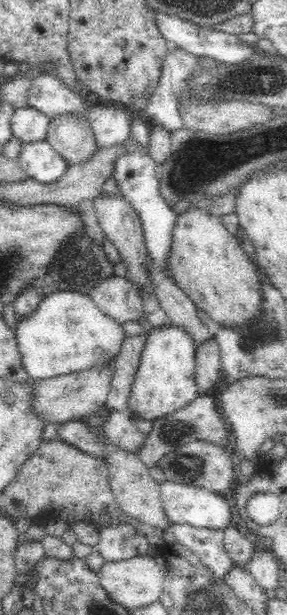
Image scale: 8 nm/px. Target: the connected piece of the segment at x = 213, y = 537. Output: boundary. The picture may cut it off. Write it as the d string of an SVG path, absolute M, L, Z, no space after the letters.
M170 524L168 528L177 543L189 548L213 578L225 580L231 574L234 563L224 546L224 529L200 528L189 524Z

